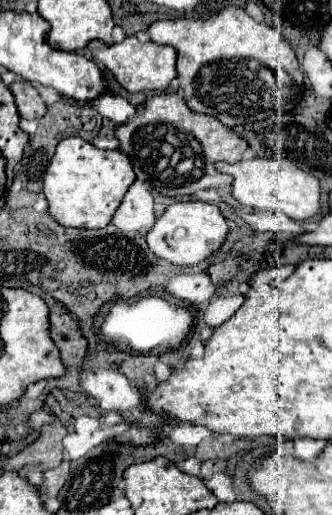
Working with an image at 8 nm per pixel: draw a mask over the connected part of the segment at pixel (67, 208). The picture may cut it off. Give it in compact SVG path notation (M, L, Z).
M66 138L46 168L42 192L48 200L48 212L58 224L94 230L110 222L134 178L132 164L120 150L100 150L82 138Z

